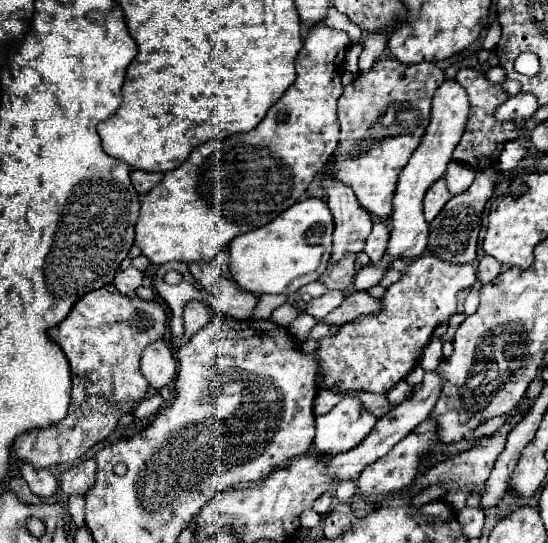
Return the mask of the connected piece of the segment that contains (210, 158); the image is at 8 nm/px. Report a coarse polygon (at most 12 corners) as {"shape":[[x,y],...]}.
{"shape":[[305,34],[245,134],[145,194],[153,264],[211,262],[303,196],[339,144],[351,40]]}

